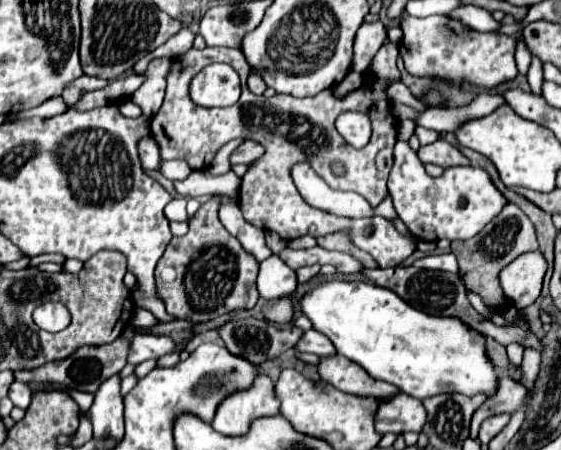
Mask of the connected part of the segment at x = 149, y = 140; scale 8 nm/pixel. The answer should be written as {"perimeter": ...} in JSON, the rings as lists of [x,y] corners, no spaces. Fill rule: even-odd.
{"perimeter":[[[144,136],[138,142],[138,152],[144,170],[158,170],[160,164],[160,148],[152,136]]]}

